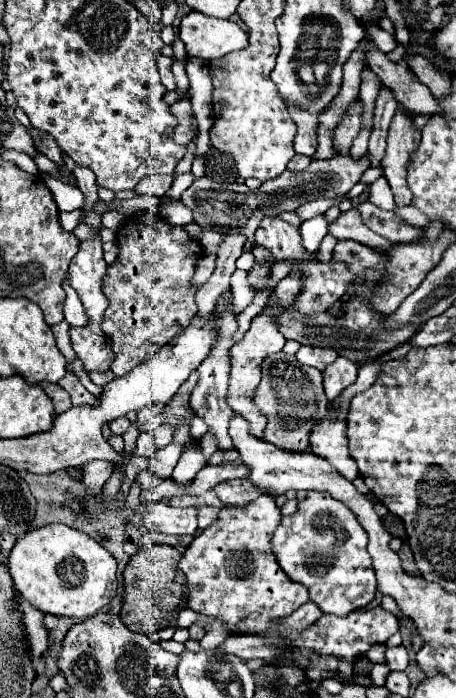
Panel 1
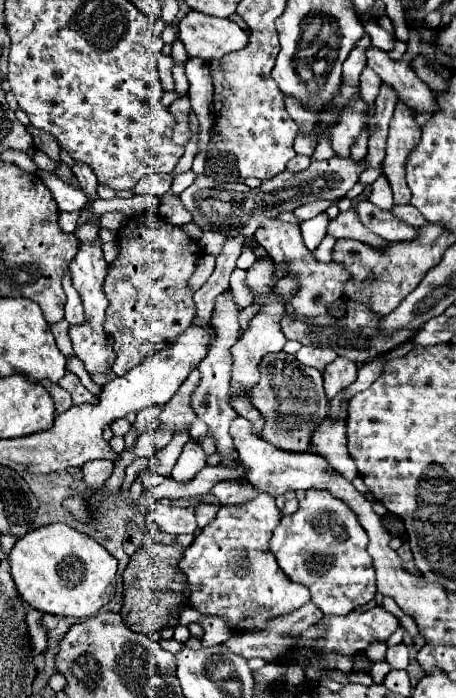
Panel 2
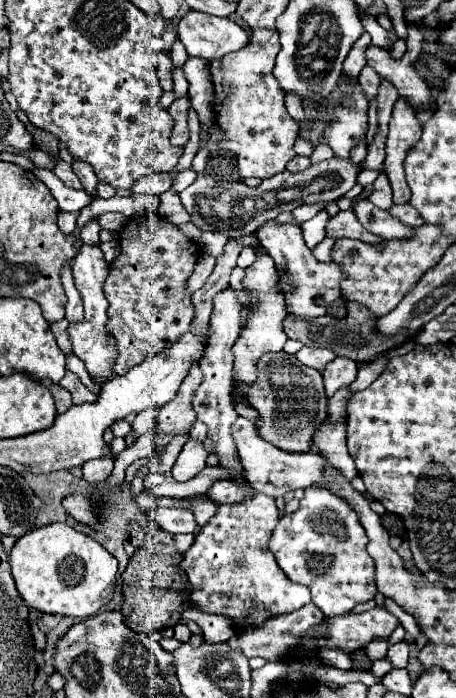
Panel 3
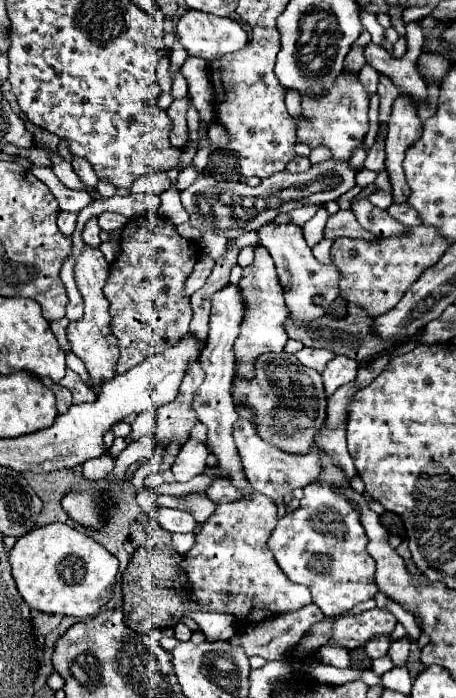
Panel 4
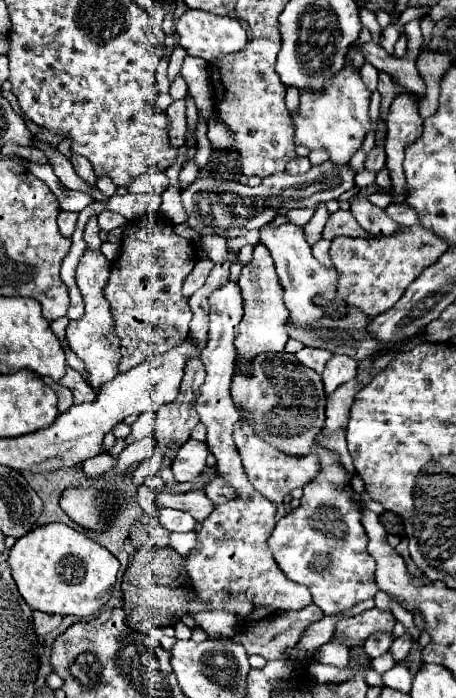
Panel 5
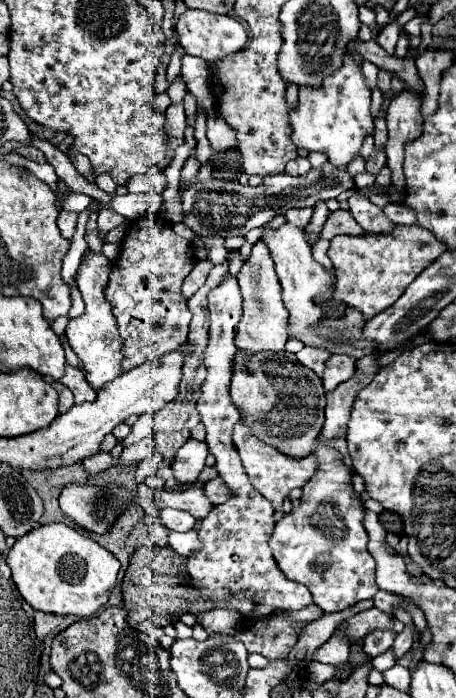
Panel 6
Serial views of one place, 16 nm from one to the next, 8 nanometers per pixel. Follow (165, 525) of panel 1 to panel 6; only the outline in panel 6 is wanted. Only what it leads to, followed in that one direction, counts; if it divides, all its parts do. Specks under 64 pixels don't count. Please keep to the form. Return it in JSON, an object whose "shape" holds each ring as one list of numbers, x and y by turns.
{"shape":[[166,508,160,512,160,522,170,528,170,530,176,530,176,532,188,532,196,526,196,518,190,514,190,512,184,512,184,510,172,510,172,508]]}

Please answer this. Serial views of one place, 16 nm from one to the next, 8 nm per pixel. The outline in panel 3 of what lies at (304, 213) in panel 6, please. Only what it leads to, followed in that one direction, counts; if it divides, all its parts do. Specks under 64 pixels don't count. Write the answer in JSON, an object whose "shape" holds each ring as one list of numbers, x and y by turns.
{"shape":[[318,202,318,204,310,204,310,206,300,206,300,208,292,210,294,222,296,222,298,226,302,226,302,224,304,224,306,220,314,218,314,216,316,216,316,212,318,212,320,208,326,208,326,204,324,204,324,202]]}

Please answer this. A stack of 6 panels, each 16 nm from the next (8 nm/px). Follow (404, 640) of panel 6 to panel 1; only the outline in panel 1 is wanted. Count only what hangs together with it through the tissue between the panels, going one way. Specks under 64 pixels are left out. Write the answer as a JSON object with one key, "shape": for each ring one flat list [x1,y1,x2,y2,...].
{"shape":[[404,644,386,650,386,662,390,670,406,670,408,666,408,648]]}

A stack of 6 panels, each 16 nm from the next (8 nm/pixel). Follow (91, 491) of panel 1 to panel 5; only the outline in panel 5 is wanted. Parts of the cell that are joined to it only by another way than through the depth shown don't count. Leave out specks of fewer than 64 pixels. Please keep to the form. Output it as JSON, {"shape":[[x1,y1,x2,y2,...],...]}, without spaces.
{"shape":[[100,454,100,456,94,456,90,460,84,460,82,468,88,476,100,476,104,472,108,472,112,466,114,466,114,458,110,454]]}

